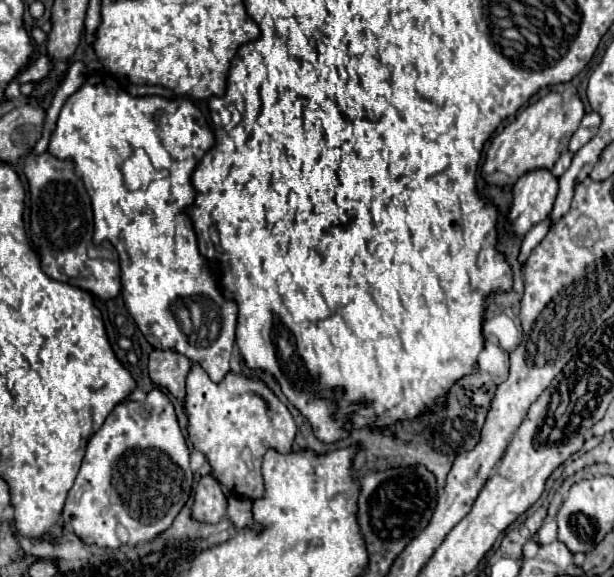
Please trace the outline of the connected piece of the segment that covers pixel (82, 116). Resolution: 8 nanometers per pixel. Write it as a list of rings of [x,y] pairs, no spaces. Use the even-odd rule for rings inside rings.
[[[91,74],[83,88],[79,88],[65,102],[57,128],[51,134],[49,152],[61,160],[73,160],[77,176],[83,178],[85,188],[91,196],[93,214],[95,214],[95,234],[93,242],[101,244],[109,240],[117,254],[121,266],[121,286],[123,300],[137,322],[141,334],[155,350],[177,350],[185,354],[191,362],[197,362],[213,382],[221,382],[225,374],[231,372],[231,350],[235,344],[237,330],[237,304],[225,300],[219,290],[217,276],[209,270],[207,262],[201,258],[197,250],[197,238],[191,226],[185,208],[193,202],[195,192],[191,186],[191,172],[205,156],[209,148],[213,148],[215,136],[211,126],[203,118],[201,110],[183,96],[161,98],[161,96],[145,96],[135,98],[127,94],[113,76],[109,74]],[[137,148],[143,148],[155,170],[167,170],[169,176],[163,180],[155,180],[147,186],[147,190],[129,190],[125,188],[121,166],[127,158],[133,156]]]

